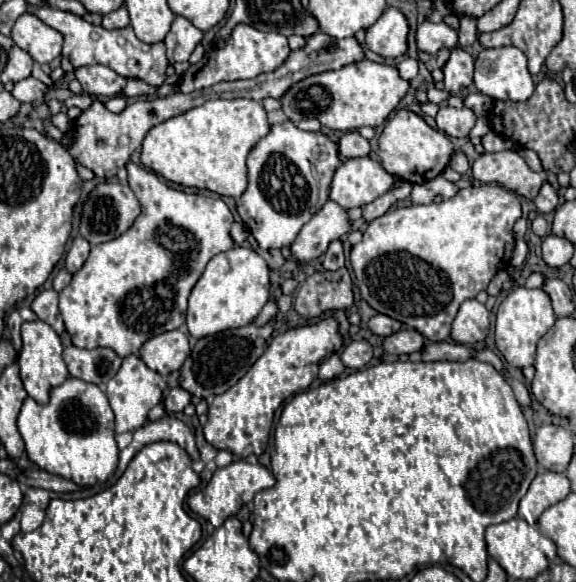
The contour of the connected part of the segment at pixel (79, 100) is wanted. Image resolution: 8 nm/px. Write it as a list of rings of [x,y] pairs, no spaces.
[[[81,93],[81,95],[71,95],[71,97],[65,99],[63,103],[65,103],[65,107],[77,105],[79,109],[85,109],[85,107],[89,107],[89,103],[93,103],[93,99],[91,99],[87,93]]]

